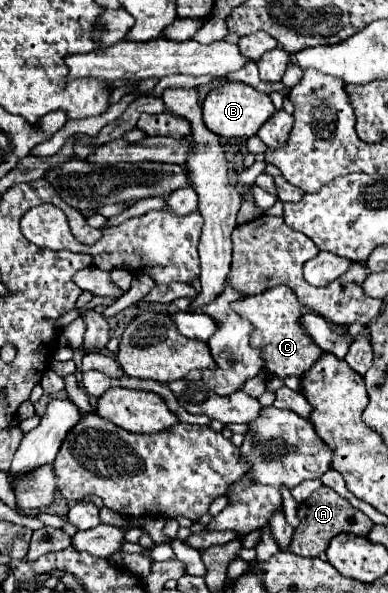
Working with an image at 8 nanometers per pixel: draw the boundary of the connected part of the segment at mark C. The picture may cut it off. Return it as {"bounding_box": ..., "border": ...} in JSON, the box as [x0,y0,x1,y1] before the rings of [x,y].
{"bounding_box":[231,286,323,390],"border":[[[277,286],[273,290],[267,290],[265,294],[247,296],[231,304],[231,308],[245,320],[249,320],[255,328],[251,334],[251,344],[261,348],[261,358],[265,360],[267,372],[275,378],[267,382],[267,390],[279,390],[283,386],[283,378],[287,376],[301,376],[307,372],[323,354],[315,342],[311,342],[311,336],[299,326],[299,318],[303,314],[317,314],[315,310],[303,306],[297,298],[297,294],[289,286]]]}

